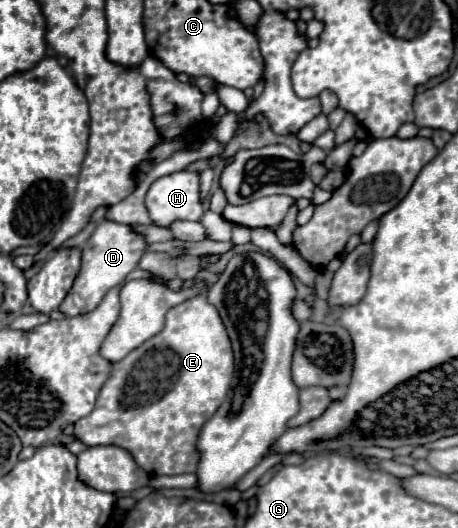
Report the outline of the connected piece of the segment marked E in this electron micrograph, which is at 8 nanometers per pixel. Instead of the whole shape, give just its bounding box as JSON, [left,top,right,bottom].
[72,294,232,476]

